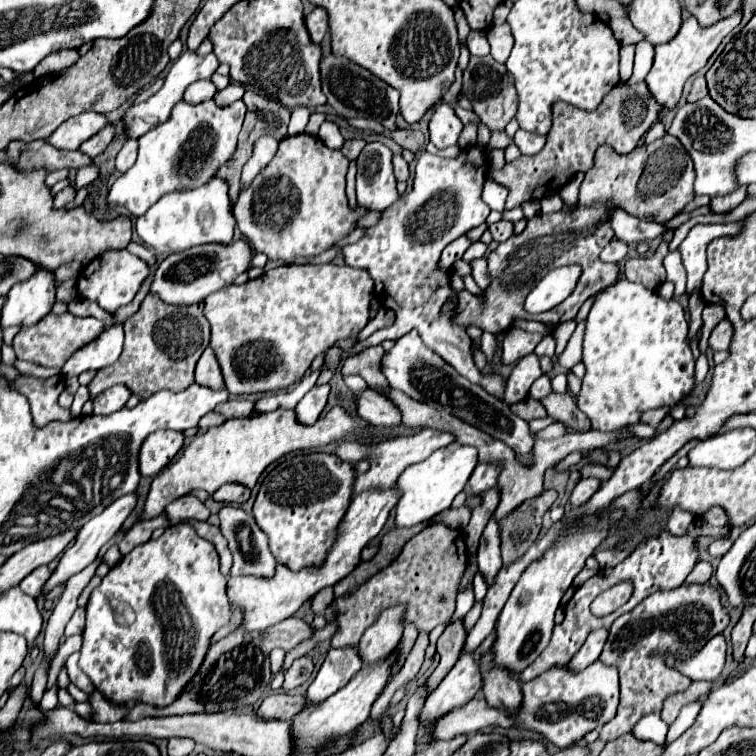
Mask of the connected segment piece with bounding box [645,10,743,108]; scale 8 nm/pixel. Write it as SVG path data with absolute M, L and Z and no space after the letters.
M737 10L733 16L723 18L723 20L715 22L715 24L711 24L711 26L707 26L707 28L701 28L699 22L697 22L697 18L691 16L691 18L683 20L681 30L677 32L677 36L675 36L673 40L669 40L667 44L657 44L657 46L655 46L653 68L651 68L651 72L649 72L647 78L645 78L647 84L649 84L649 90L651 90L653 96L655 96L655 100L657 100L659 104L663 104L665 108L673 108L673 106L679 102L679 98L681 98L681 92L683 92L683 86L685 86L687 78L693 76L697 70L701 70L701 68L707 64L707 60L711 58L711 54L715 52L715 48L721 44L721 40L723 40L735 26L739 26L741 18L743 18L743 12Z

